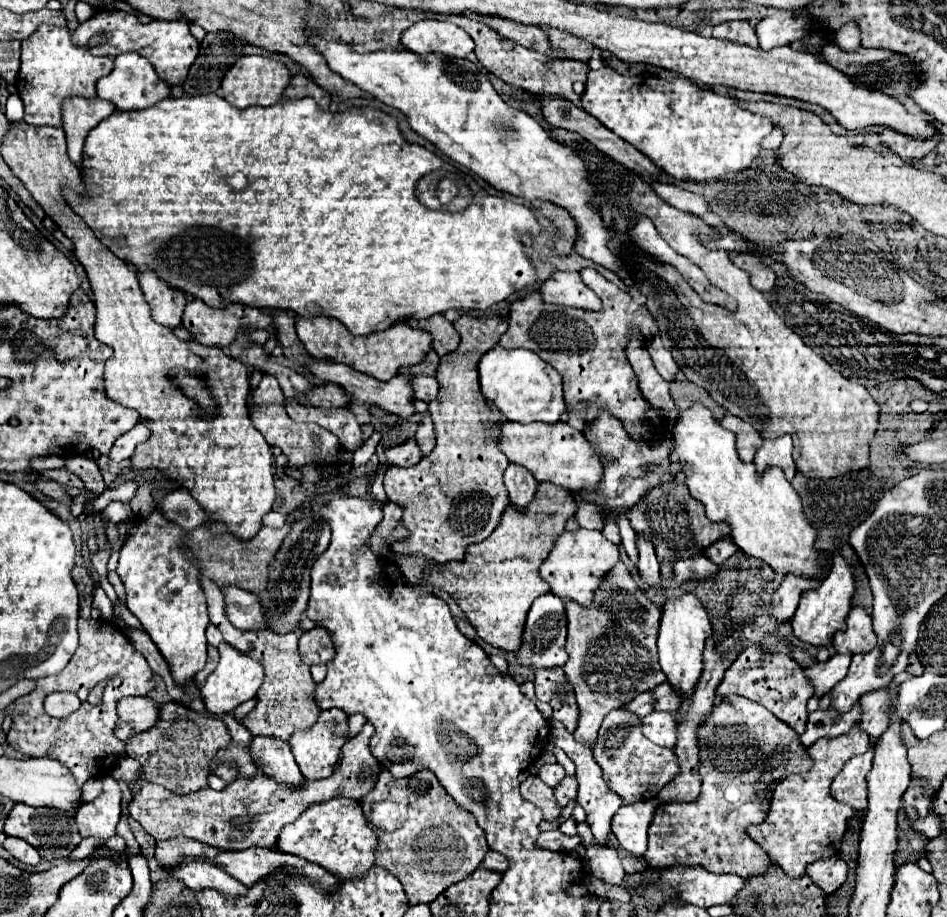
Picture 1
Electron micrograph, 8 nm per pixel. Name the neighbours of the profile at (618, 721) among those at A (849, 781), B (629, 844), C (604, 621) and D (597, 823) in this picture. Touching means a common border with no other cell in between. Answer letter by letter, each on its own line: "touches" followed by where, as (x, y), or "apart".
A: apart
B: touches (639, 800)
C: touches (602, 722)
D: touches (604, 779)

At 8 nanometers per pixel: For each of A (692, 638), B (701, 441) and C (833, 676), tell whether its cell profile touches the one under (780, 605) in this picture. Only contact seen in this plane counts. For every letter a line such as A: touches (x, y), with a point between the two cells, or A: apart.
A: apart
B: touches (803, 575)
C: apart

